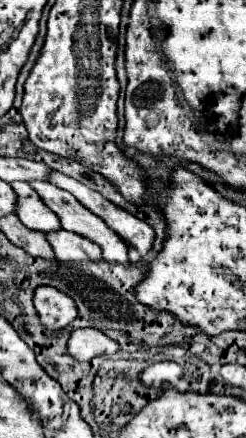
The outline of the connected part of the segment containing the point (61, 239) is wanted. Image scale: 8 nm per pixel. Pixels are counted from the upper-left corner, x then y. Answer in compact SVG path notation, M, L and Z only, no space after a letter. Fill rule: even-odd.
M56 230L46 234L50 246L56 252L56 258L60 262L86 262L86 260L102 260L102 250L86 240L84 236L78 236L68 230Z

